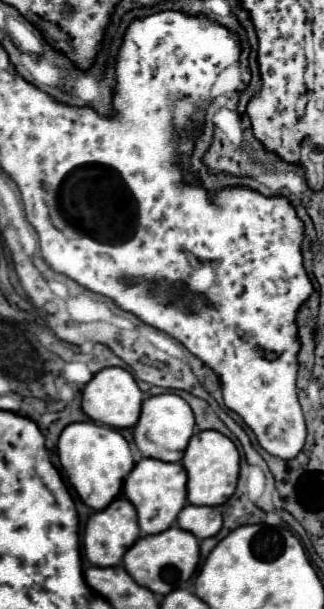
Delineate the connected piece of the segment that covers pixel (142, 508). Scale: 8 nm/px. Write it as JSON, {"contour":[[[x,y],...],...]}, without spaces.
{"contour":[[[142,459],[130,471],[124,483],[124,495],[128,497],[128,501],[132,501],[132,505],[138,511],[140,531],[144,535],[162,533],[176,521],[180,509],[186,505],[186,469],[182,467],[182,463]]]}

